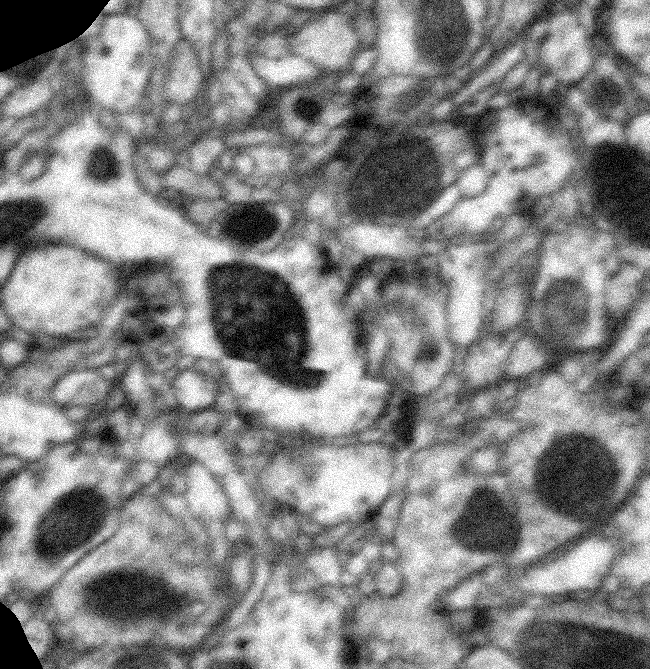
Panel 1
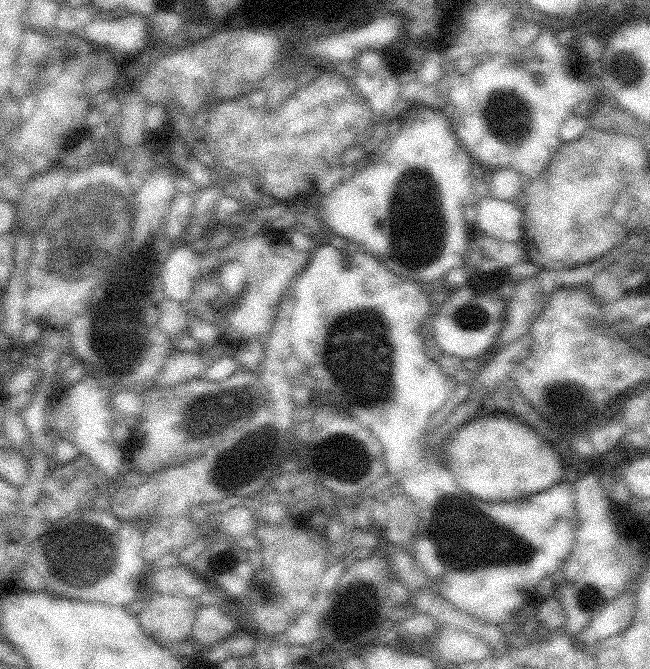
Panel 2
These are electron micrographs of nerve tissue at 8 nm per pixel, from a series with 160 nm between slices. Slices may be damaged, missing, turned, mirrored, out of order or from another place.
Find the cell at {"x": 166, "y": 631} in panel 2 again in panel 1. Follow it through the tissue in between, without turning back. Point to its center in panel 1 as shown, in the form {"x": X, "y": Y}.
{"x": 327, "y": 40}

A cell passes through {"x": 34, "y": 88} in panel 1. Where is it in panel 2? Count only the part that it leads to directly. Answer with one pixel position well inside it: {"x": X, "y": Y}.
{"x": 458, "y": 647}

